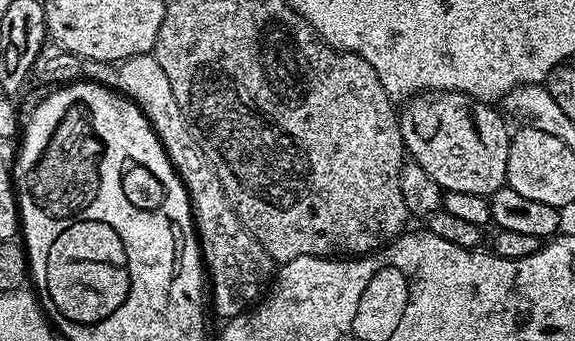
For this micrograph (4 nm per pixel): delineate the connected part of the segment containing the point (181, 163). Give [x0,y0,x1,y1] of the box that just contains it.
[115,53,274,320]

